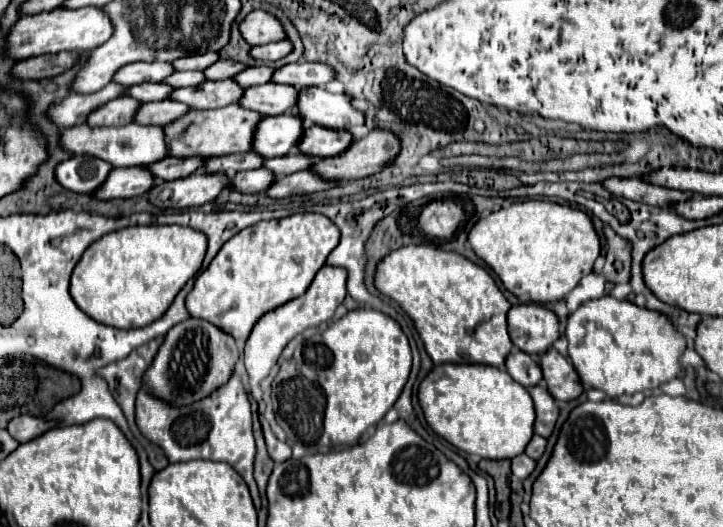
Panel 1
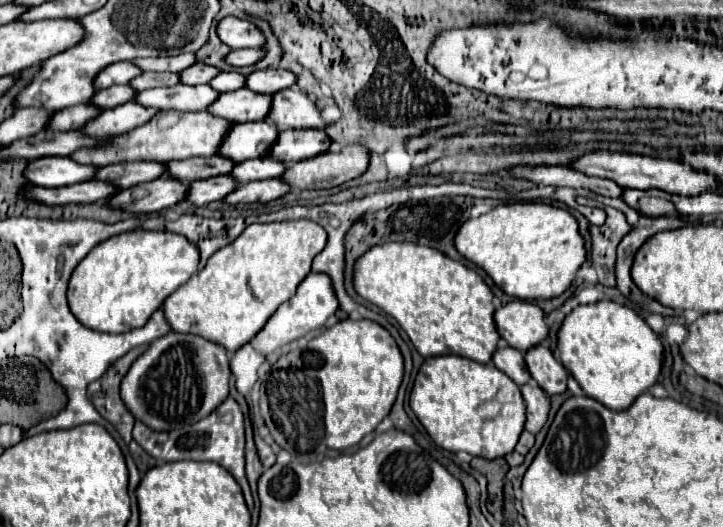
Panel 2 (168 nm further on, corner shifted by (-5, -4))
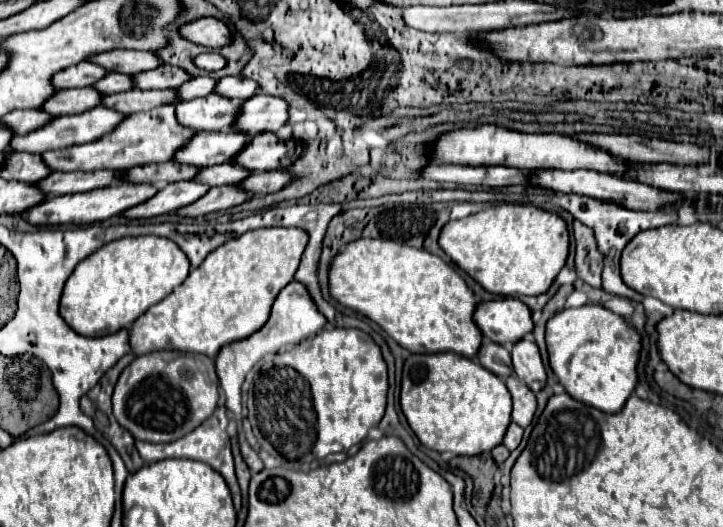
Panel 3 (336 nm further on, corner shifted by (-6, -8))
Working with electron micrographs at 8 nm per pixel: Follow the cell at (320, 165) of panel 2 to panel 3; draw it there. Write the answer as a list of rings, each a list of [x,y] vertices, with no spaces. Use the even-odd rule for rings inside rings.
[[[275,170],[275,172],[253,172],[249,178],[241,182],[241,186],[249,194],[271,194],[283,190],[287,184],[291,184],[295,176],[291,176],[289,170]]]

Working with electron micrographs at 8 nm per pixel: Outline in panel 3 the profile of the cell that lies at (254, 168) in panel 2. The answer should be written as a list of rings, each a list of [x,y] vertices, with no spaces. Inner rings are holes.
[[[229,162],[229,164],[203,168],[203,172],[199,172],[195,182],[203,182],[209,186],[223,186],[223,184],[239,184],[239,180],[245,180],[247,176],[251,176],[251,172],[247,172],[245,168],[239,168],[239,164],[235,162]]]

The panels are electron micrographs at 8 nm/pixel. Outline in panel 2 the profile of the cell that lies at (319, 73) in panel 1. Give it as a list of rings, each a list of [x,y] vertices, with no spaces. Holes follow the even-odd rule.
[[[254,70],[246,76],[244,88],[258,94],[274,94],[296,84],[296,76],[288,70]]]

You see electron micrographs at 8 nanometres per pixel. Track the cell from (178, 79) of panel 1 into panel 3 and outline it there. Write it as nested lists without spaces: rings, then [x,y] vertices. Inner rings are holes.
[[[111,72],[103,80],[99,80],[93,88],[97,88],[103,94],[115,94],[115,92],[127,92],[127,90],[135,88],[135,84],[133,84],[131,76],[119,74],[119,72]]]

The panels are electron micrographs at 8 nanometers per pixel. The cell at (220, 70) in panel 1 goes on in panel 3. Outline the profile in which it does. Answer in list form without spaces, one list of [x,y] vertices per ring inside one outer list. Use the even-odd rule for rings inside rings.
[[[159,66],[155,70],[149,72],[141,72],[135,74],[135,88],[141,90],[151,90],[151,88],[179,88],[179,84],[183,84],[185,80],[191,80],[193,76],[189,72],[185,72],[179,66]]]

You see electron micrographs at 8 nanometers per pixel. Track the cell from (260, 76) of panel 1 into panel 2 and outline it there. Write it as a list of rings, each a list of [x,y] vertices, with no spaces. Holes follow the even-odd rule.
[[[220,72],[218,76],[214,76],[210,80],[210,86],[216,92],[230,92],[230,90],[242,88],[242,80],[244,80],[244,76],[238,72]]]

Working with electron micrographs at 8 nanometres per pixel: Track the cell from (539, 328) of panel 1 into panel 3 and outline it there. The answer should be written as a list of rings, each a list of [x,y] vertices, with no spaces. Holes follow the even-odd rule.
[[[517,298],[481,302],[475,312],[475,322],[485,338],[507,350],[523,340],[525,334],[533,332],[531,310]]]

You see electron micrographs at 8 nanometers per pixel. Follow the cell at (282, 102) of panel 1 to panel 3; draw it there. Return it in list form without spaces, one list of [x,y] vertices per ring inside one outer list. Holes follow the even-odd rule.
[[[205,96],[199,100],[179,102],[177,120],[195,130],[223,130],[235,126],[239,118],[239,104],[225,96]]]

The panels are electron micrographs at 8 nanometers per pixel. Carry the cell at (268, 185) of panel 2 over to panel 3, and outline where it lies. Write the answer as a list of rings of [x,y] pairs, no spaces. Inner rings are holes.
[[[239,184],[233,186],[219,186],[219,188],[211,188],[207,192],[207,196],[199,198],[197,202],[189,204],[187,208],[181,208],[179,214],[181,216],[189,216],[189,218],[199,218],[205,216],[209,212],[217,212],[217,210],[227,210],[233,206],[243,204],[243,200],[249,200],[251,194],[243,192],[243,188],[239,188]]]

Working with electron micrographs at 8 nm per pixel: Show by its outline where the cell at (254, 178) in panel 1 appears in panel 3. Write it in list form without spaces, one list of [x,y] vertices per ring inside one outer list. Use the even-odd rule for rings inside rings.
[[[199,182],[167,184],[151,200],[127,210],[125,216],[129,216],[129,218],[153,218],[159,214],[175,212],[175,210],[185,208],[187,204],[193,204],[195,200],[203,198],[207,192],[209,192],[207,184],[199,184]]]

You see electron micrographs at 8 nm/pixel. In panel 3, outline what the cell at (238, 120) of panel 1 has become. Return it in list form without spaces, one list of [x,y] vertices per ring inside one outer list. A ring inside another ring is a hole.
[[[161,106],[161,108],[149,110],[149,112],[137,112],[137,114],[127,116],[123,120],[123,124],[119,124],[113,132],[105,134],[103,138],[99,138],[95,142],[45,152],[43,160],[49,164],[49,168],[61,170],[61,172],[71,172],[71,170],[93,172],[93,170],[101,170],[101,168],[129,170],[129,168],[145,166],[151,162],[173,160],[175,152],[179,148],[183,148],[183,144],[187,144],[187,140],[191,140],[191,136],[195,136],[195,130],[183,128],[183,124],[179,124],[175,120],[175,108]]]

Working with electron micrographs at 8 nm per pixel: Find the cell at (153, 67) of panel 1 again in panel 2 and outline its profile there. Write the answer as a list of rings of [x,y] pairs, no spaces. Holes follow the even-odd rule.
[[[114,62],[96,74],[92,84],[98,90],[110,88],[114,84],[128,84],[128,80],[138,76],[138,72],[140,72],[140,68],[134,68],[134,64],[130,64],[130,62]]]

